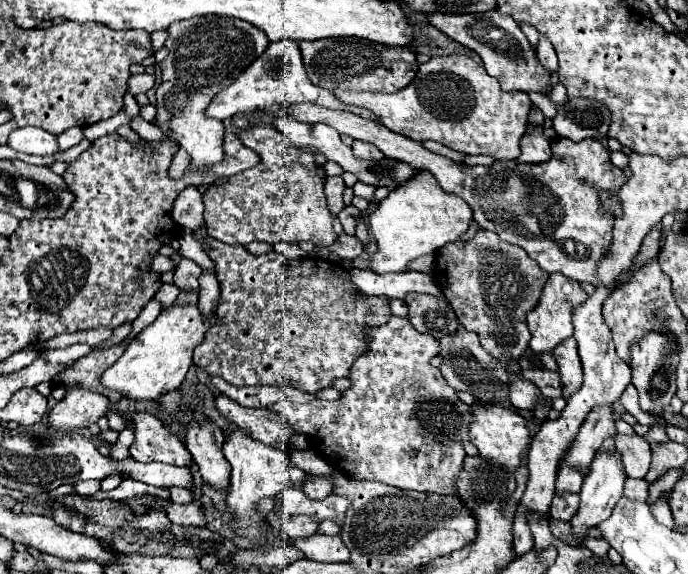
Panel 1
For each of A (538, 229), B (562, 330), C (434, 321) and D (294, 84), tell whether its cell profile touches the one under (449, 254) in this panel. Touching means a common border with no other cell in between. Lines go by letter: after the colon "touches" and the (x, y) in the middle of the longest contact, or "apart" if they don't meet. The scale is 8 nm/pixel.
A: touches (518, 245)
B: touches (533, 308)
C: touches (453, 311)
D: apart

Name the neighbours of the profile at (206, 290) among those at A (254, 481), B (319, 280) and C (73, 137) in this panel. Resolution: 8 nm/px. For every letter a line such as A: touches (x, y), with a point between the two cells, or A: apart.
A: apart
B: touches (219, 291)
C: apart

